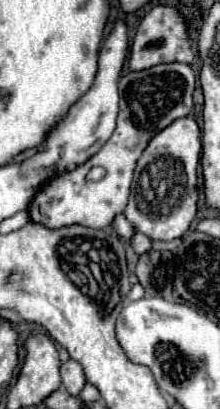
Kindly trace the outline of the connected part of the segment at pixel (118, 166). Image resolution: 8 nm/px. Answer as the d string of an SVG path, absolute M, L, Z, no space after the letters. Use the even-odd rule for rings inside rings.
M171 62L157 64L153 68L141 72L129 72L121 76L119 90L119 116L117 128L105 146L89 158L79 168L59 174L49 180L33 198L29 206L29 214L33 222L39 222L47 228L63 228L71 224L87 226L87 228L107 228L117 214L123 214L129 198L129 184L133 180L133 170L149 140L173 124L177 118L189 116L193 112L193 88L195 74L189 64ZM129 100L131 100L131 120L129 120ZM93 166L103 166L107 170L105 178L99 182L89 182L85 176Z

